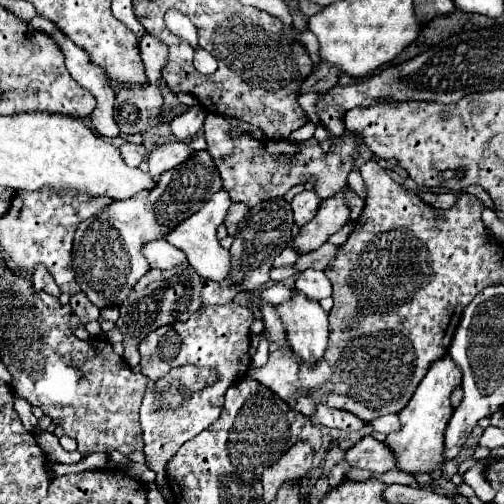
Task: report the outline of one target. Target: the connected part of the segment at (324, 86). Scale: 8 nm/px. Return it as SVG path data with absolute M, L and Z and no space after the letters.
M319 62L319 68L301 84L299 94L307 94L307 92L327 92L331 86L335 86L339 78L339 72L323 62Z

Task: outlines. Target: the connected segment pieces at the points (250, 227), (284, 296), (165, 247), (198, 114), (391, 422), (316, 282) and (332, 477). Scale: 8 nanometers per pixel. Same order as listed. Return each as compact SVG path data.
M285 198L265 200L253 206L247 216L239 222L239 234L235 234L235 242L231 246L233 254L233 274L229 280L211 282L203 280L203 304L227 304L243 290L259 290L269 282L269 270L275 256L291 244L293 232L293 212L291 204Z
M273 284L273 286L265 288L261 294L265 300L271 300L271 304L283 304L283 302L293 298L293 290L283 286L283 284Z
M155 240L155 242L145 244L143 256L149 260L151 268L159 268L159 270L167 270L167 268L187 262L187 256L183 256L183 252L171 246L167 240Z
M196 104L181 116L170 122L173 134L181 141L191 138L203 128L207 112L200 104Z
M391 414L391 416L379 416L379 418L375 418L375 420L371 422L371 426L373 426L373 430L377 430L377 432L389 434L389 432L399 430L399 418L397 418L397 414Z
M305 270L295 282L295 290L305 294L311 300L321 300L331 296L331 282L321 270Z
M341 460L339 464L335 464L335 466L333 466L333 470L329 472L329 478L327 478L327 480L329 480L329 488L337 486L339 482L343 482L343 478L345 478L345 472L347 472L349 468L351 468L351 466L349 466L345 460Z

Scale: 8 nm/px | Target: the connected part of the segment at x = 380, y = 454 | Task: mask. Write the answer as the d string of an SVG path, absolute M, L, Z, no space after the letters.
M365 436L355 446L351 446L345 452L345 460L355 468L367 468L379 474L395 468L391 450L383 442L377 442L373 436Z

